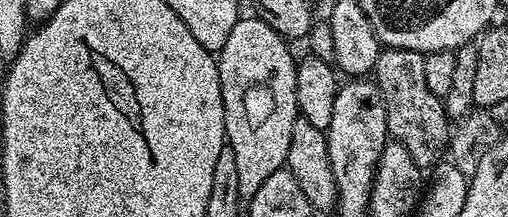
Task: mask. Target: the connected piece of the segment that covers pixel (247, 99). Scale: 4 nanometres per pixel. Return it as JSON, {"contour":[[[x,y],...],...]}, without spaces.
{"contour":[[[261,17],[254,19],[239,18],[236,25],[232,25],[232,33],[228,33],[228,41],[224,41],[221,51],[217,52],[216,62],[218,64],[218,76],[220,77],[220,93],[224,101],[224,125],[226,126],[226,141],[232,149],[232,153],[236,153],[236,174],[238,176],[238,184],[240,185],[240,197],[244,201],[249,201],[256,193],[256,189],[260,189],[260,185],[264,185],[264,181],[268,181],[268,177],[272,177],[272,173],[283,170],[286,166],[286,158],[288,157],[288,149],[292,145],[292,125],[296,125],[298,120],[298,102],[296,101],[296,55],[290,52],[291,44],[282,38],[280,33],[276,33],[276,29],[272,29],[272,25],[268,25]]]}

